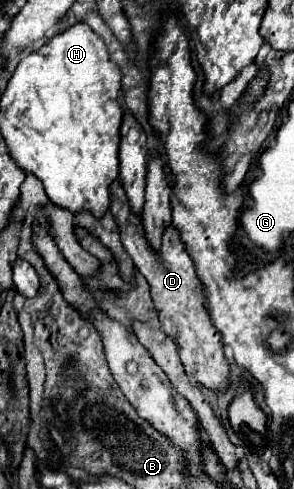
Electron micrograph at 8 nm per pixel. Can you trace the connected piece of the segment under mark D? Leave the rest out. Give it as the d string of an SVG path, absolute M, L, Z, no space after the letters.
M115 179L111 183L111 207L109 211L117 219L117 225L121 229L121 243L129 257L133 259L135 267L145 275L147 283L151 285L151 297L155 301L155 307L159 311L161 329L173 337L173 341L179 347L179 357L185 367L185 373L193 377L193 381L203 383L209 389L223 391L227 387L227 375L229 375L229 361L223 355L221 335L213 327L211 317L203 305L203 291L201 283L195 273L195 263L185 251L185 243L181 241L179 232L168 226L163 235L160 249L149 247L145 239L145 229L141 223L141 217L131 211L131 205L127 201L125 189L121 179Z

